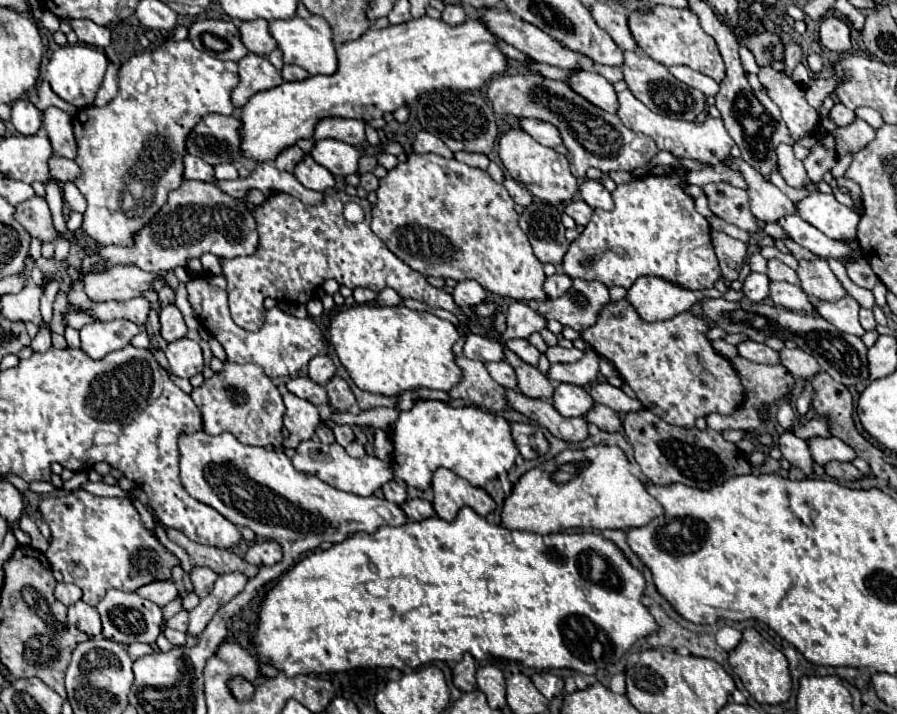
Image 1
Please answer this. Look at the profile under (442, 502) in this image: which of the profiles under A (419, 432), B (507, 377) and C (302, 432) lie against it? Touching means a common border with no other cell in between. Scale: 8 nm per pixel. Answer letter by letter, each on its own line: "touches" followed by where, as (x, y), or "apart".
A: touches (457, 476)
B: apart
C: apart

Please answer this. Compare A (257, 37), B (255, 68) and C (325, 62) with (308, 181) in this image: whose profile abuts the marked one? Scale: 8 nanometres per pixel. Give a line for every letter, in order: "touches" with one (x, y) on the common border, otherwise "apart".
A: apart
B: apart
C: apart

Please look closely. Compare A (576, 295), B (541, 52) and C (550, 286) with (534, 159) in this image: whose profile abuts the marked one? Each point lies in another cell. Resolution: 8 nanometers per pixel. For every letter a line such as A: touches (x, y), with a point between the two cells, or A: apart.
A: apart
B: apart
C: apart

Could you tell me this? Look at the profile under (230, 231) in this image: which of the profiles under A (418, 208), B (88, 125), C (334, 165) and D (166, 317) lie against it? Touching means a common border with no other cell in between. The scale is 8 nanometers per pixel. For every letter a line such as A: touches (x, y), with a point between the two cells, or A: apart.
A: apart
B: touches (138, 230)
C: apart
D: apart

